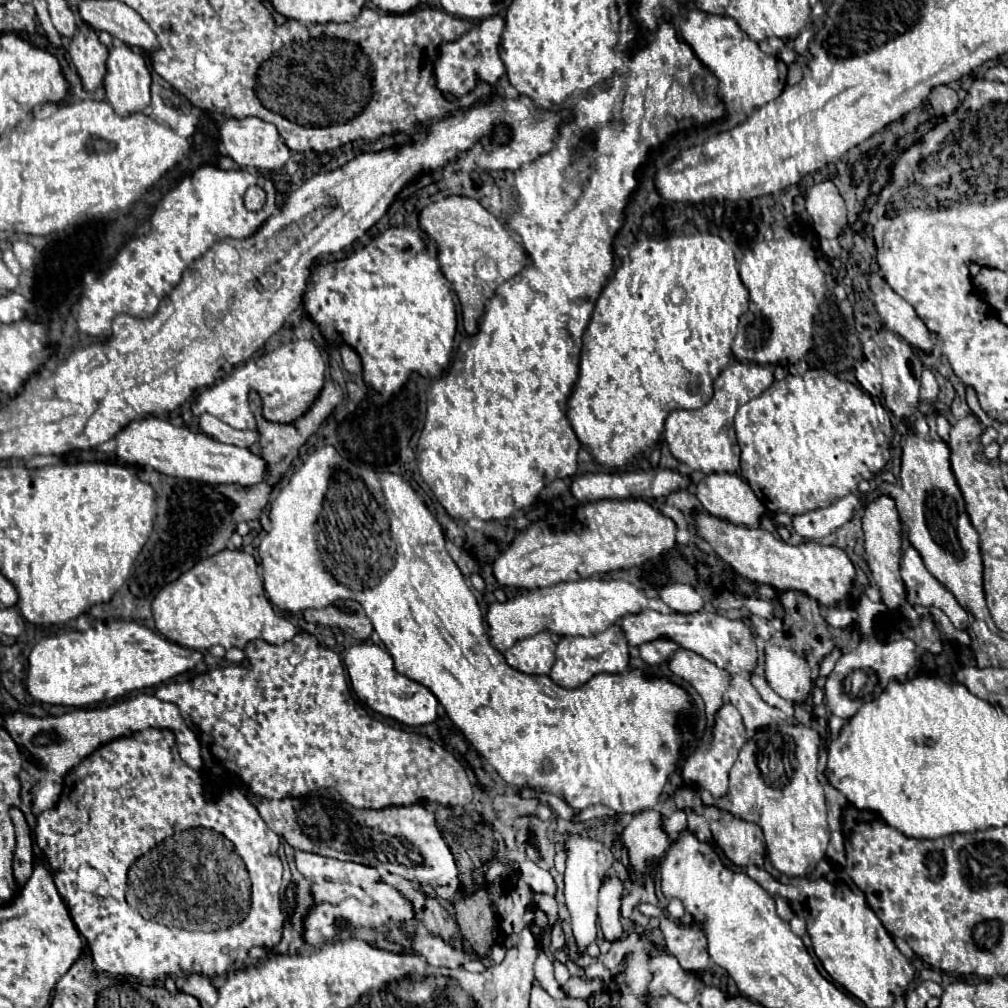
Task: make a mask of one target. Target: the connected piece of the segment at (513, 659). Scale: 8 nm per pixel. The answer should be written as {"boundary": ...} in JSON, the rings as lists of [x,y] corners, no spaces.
{"boundary":[[[541,632],[537,636],[519,640],[505,654],[505,662],[525,674],[549,674],[555,662],[555,642],[551,634]]]}

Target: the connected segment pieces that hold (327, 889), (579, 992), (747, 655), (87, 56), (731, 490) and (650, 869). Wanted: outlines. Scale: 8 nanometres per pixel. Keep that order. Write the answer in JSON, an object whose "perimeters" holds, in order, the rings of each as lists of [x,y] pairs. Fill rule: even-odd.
{"perimeters":[[[[313,882],[311,892],[313,892],[315,902],[339,902],[341,900],[341,894],[337,892],[337,884],[331,884],[331,882],[325,882],[325,884]]],[[[571,976],[571,978],[567,980],[567,984],[563,986],[563,990],[565,990],[569,996],[573,996],[573,998],[587,998],[587,994],[589,994],[591,990],[599,990],[599,988],[603,988],[603,984],[601,984],[599,980],[591,980],[591,982],[587,984],[587,982],[581,980],[579,976]]],[[[639,610],[621,618],[621,626],[625,630],[627,642],[631,646],[639,646],[651,642],[655,638],[669,638],[679,648],[701,654],[711,660],[719,668],[727,672],[749,676],[759,664],[759,652],[753,640],[749,626],[741,620],[729,620],[717,612],[695,612],[695,614],[661,614],[655,610]]],[[[77,18],[79,28],[75,30],[71,42],[69,42],[69,60],[75,66],[75,72],[81,80],[83,90],[93,92],[103,85],[106,75],[106,62],[109,52],[107,48],[97,40],[97,32],[83,24],[83,20]]],[[[709,474],[697,484],[697,500],[715,518],[733,524],[757,526],[765,514],[749,484],[735,474]]],[[[657,810],[633,814],[621,832],[621,840],[627,848],[631,868],[637,874],[653,874],[657,862],[671,846],[669,834],[663,830],[661,814]]]]}

